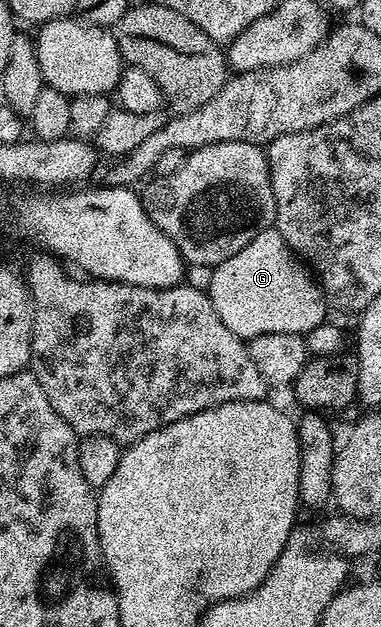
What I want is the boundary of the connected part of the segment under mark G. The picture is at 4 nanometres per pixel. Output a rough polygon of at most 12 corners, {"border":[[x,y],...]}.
{"border":[[276,227],[212,269],[242,338],[326,323],[314,273]]}

